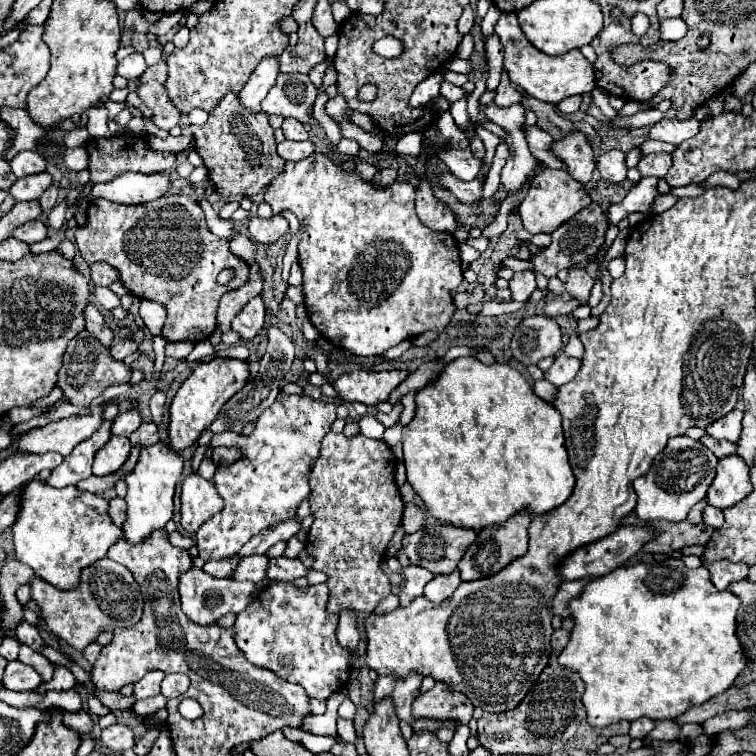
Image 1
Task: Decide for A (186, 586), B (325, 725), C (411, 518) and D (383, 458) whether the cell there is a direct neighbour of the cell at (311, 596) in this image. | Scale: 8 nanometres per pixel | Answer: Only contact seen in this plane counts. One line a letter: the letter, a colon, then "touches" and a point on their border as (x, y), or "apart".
A: touches (249, 603)
B: touches (336, 692)
C: apart
D: touches (327, 601)

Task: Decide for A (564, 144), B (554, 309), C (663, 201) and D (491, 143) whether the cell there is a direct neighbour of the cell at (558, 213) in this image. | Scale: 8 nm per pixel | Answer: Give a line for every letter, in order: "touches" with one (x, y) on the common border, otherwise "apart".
A: touches (573, 177)
B: apart
C: apart
D: apart

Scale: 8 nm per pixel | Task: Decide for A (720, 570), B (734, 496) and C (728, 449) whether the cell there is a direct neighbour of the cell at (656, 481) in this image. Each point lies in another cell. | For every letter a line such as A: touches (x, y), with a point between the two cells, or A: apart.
A: apart
B: touches (713, 479)
C: touches (709, 450)

